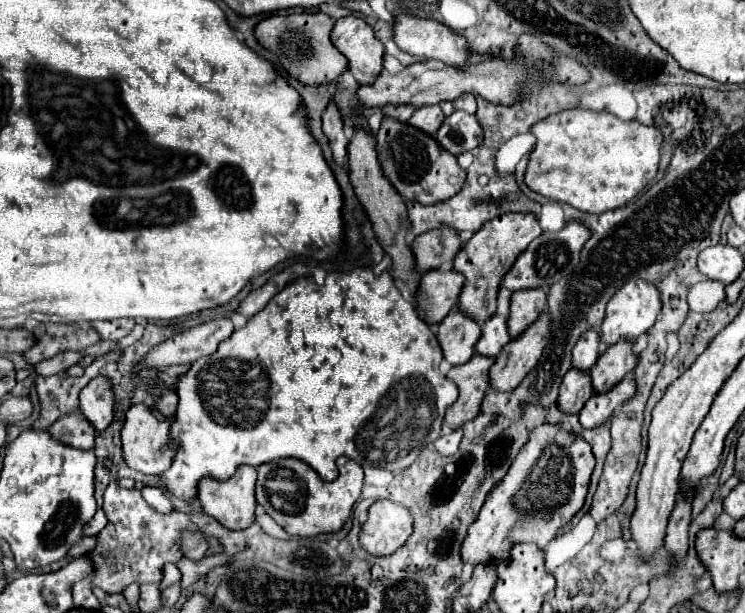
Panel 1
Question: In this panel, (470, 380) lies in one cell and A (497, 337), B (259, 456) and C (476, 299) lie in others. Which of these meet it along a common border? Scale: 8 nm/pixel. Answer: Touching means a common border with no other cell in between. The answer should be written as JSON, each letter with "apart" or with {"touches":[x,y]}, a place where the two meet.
{"A":{"touches":[484,354]},"B":{"touches":[455,399]},"C":"apart"}

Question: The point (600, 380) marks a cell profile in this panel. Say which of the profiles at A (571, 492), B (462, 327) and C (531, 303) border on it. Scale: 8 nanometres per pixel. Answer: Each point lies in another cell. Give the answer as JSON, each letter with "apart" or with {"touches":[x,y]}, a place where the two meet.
{"A":"apart","B":"apart","C":"apart"}

